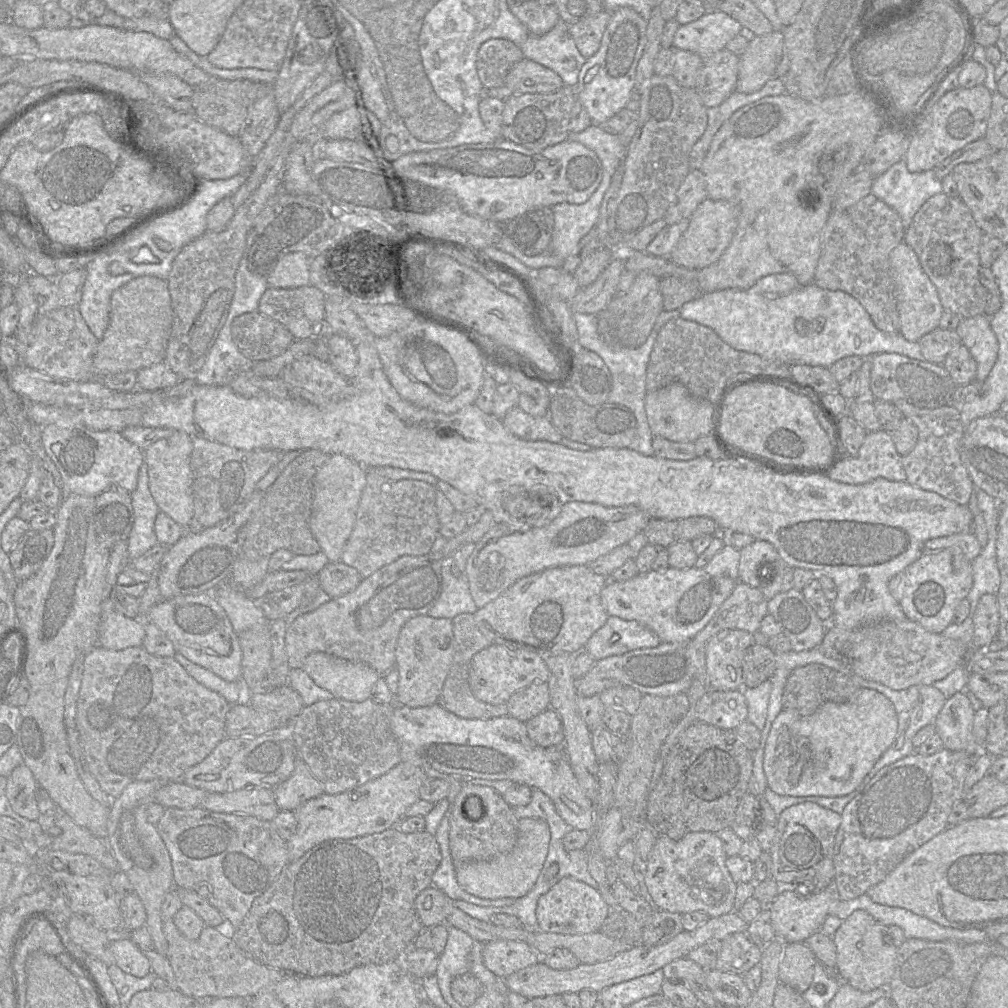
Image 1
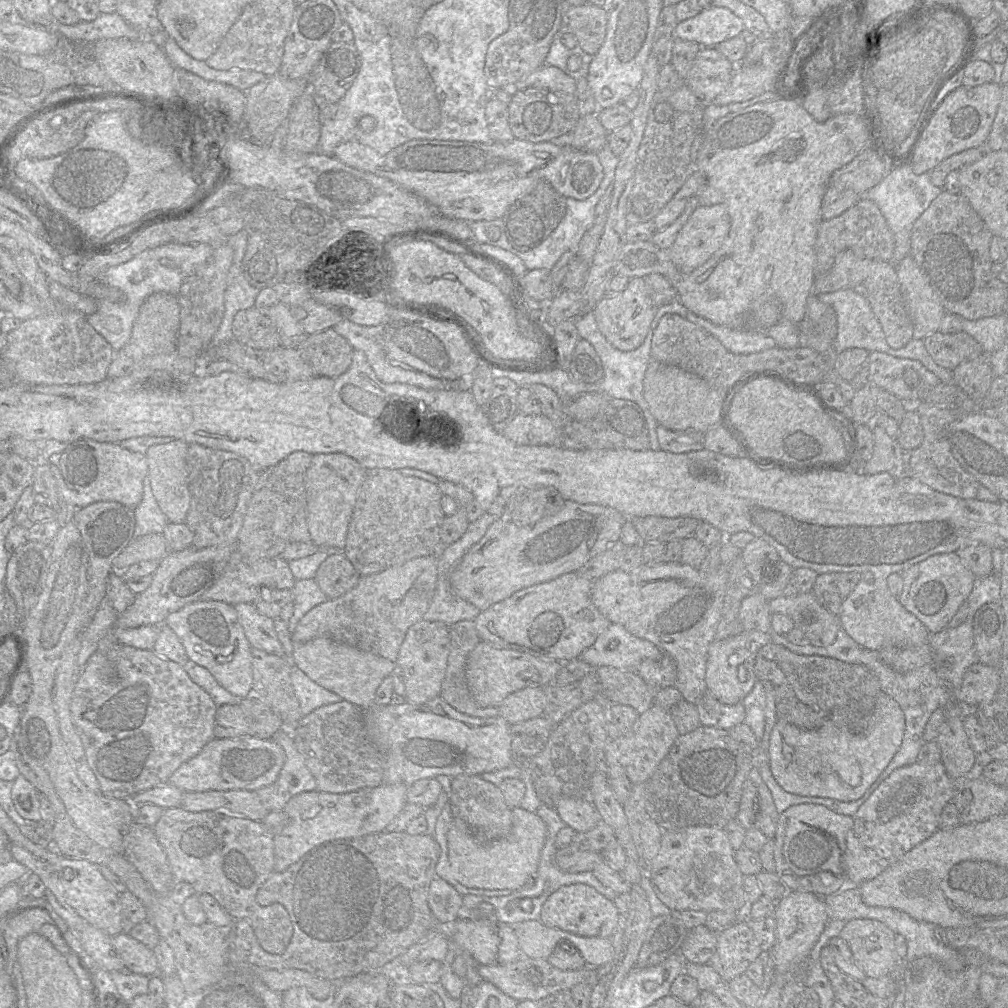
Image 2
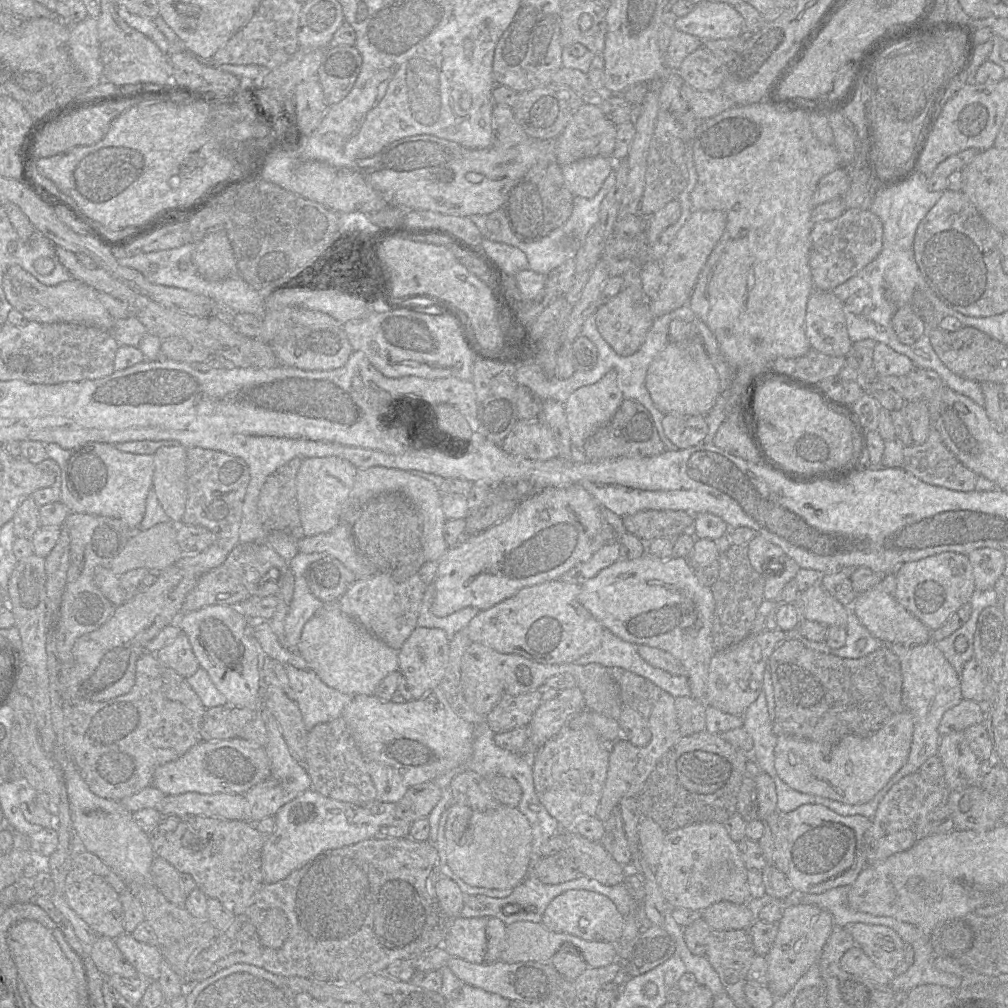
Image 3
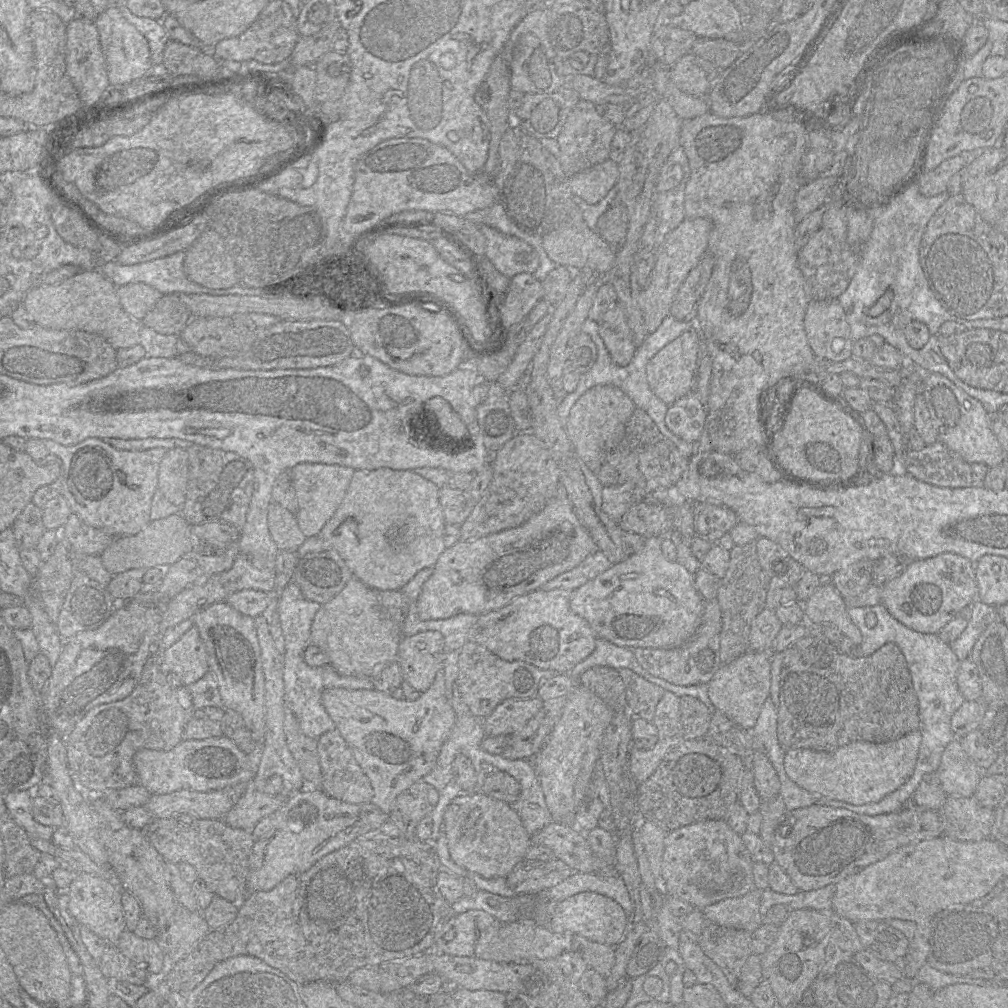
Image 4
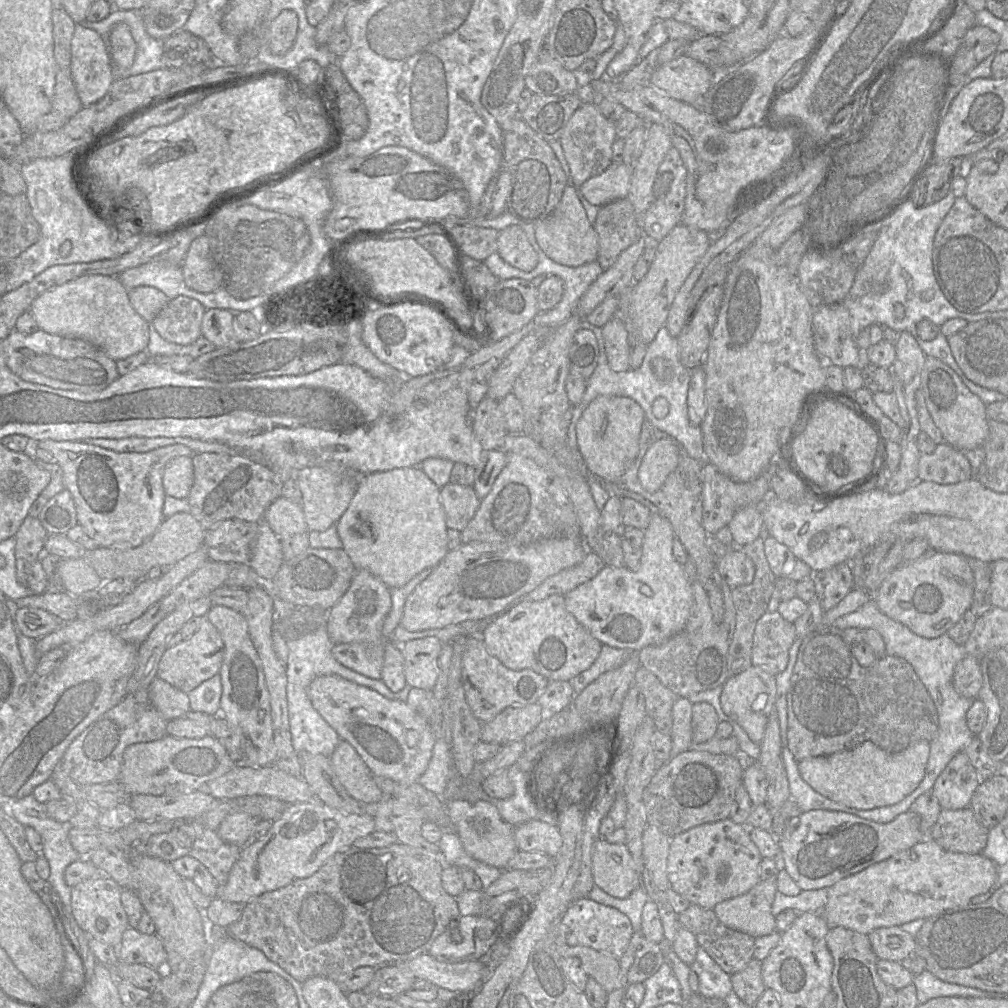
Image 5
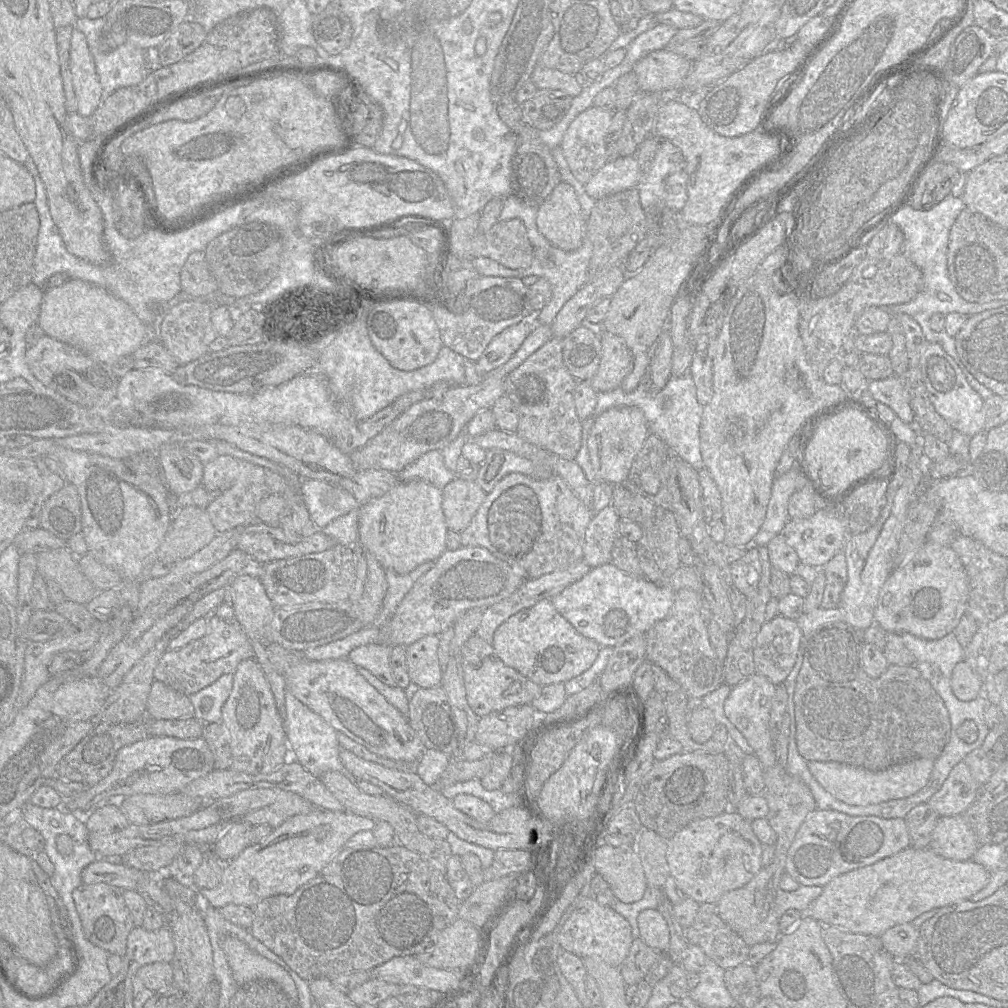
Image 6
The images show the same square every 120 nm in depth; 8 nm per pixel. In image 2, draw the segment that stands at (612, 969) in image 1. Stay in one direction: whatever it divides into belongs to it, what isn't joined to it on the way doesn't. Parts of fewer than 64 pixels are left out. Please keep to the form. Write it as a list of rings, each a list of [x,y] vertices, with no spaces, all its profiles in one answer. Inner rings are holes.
[[[521,957],[519,960],[503,965],[478,965],[478,972],[484,981],[491,982],[502,992],[517,1001],[541,1000],[562,990],[570,990],[580,983],[598,983],[597,967],[584,966],[578,970],[560,970],[546,959]]]

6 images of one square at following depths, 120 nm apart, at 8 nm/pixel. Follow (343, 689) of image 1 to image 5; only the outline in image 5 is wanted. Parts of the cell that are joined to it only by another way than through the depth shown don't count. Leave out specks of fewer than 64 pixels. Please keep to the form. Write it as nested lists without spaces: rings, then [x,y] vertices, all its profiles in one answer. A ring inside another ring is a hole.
[[[357,569],[343,597],[328,611],[326,630],[334,644],[385,644],[382,627],[392,606],[390,589],[368,570]]]

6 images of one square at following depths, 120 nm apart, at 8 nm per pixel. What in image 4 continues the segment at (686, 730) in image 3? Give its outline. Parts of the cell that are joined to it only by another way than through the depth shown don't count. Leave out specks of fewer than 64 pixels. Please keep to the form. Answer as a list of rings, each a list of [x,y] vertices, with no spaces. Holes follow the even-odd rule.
[[[682,696],[679,700],[684,739],[699,739],[708,735],[712,714],[699,699]]]

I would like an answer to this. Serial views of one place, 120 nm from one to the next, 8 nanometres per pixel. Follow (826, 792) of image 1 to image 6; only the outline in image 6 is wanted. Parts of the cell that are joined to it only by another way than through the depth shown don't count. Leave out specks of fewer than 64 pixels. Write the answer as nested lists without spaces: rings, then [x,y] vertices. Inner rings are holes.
[[[917,758],[880,771],[870,771],[834,761],[809,761],[807,765],[819,784],[835,798],[850,805],[866,806],[914,795],[927,784],[934,761]]]

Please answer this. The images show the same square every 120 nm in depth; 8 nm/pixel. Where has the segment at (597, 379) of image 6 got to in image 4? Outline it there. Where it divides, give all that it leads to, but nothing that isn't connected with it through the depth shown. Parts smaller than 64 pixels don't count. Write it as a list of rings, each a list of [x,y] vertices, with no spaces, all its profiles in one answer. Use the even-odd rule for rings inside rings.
[[[619,304],[610,307],[597,321],[602,338],[612,361],[618,366],[627,366],[636,351],[631,330],[624,310]]]

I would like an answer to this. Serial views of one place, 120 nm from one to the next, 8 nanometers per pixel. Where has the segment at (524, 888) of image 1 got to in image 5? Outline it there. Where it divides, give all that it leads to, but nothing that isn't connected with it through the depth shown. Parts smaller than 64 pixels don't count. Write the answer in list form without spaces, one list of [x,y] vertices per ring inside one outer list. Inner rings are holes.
[[[461,798],[448,800],[446,805],[452,829],[460,838],[466,853],[501,870],[508,869],[509,861],[518,850],[514,839],[515,826],[502,818],[497,807],[485,800],[471,802]]]

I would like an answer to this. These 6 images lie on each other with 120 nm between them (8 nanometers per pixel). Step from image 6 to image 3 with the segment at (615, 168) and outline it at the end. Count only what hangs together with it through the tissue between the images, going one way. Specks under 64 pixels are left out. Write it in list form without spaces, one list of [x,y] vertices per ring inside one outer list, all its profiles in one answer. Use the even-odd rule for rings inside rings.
[[[591,157],[561,167],[568,189],[576,197],[593,198],[614,169],[610,158]]]

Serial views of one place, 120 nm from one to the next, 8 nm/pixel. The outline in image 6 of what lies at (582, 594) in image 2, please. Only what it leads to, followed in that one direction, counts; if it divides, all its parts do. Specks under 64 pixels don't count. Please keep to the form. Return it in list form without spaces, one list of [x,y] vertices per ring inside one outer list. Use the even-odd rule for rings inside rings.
[[[543,599],[523,609],[503,622],[495,631],[491,644],[502,662],[514,668],[540,686],[565,683],[588,670],[600,651],[600,645],[580,634],[553,606],[551,599]]]

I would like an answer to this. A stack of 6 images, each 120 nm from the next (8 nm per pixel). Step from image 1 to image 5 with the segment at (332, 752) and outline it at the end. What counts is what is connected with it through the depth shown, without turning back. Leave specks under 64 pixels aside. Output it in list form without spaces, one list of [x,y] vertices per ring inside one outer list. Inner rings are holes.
[[[340,738],[329,757],[333,770],[350,796],[365,803],[379,802],[384,793],[355,748]]]

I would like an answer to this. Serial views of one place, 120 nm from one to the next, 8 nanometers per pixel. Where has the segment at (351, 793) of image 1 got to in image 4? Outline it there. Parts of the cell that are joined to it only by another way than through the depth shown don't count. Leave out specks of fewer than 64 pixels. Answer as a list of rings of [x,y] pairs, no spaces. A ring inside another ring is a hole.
[[[306,787],[293,794],[272,815],[272,828],[255,843],[249,858],[247,891],[268,891],[291,874],[310,869],[323,856],[389,820],[372,802],[352,804],[327,795],[321,788]]]

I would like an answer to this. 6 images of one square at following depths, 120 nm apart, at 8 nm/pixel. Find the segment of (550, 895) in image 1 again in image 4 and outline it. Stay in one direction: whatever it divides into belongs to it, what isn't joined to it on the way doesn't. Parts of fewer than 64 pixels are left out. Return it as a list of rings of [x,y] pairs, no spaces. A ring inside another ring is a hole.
[[[586,891],[560,901],[553,911],[548,927],[554,933],[574,933],[588,940],[616,947],[625,935],[627,916],[613,899]]]

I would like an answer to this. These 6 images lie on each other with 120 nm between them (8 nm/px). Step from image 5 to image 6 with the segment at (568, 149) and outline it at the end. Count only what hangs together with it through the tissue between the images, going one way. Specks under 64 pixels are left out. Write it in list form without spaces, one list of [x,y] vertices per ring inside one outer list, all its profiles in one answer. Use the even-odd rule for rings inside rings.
[[[592,106],[581,112],[569,125],[561,141],[562,153],[574,177],[583,185],[607,163],[605,137],[612,113]]]

